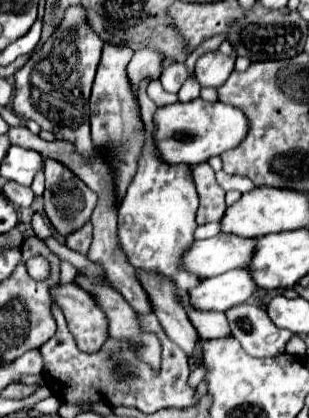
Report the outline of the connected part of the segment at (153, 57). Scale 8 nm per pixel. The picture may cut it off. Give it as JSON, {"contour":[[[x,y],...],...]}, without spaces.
{"contour":[[[149,49],[135,51],[133,59],[131,59],[129,67],[127,67],[127,73],[129,73],[133,89],[137,91],[139,81],[145,79],[145,77],[159,79],[159,75],[161,75],[161,63],[163,63],[163,57],[157,55],[157,51],[149,51]]]}

